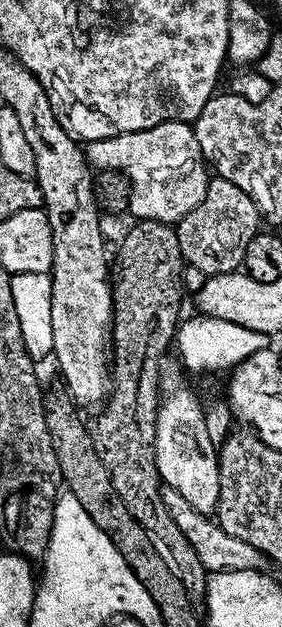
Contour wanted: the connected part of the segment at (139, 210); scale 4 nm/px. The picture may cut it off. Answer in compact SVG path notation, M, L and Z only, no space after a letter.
M168 120L147 130L119 132L109 136L103 137L102 140L93 140L90 144L86 143L84 145L85 158L94 169L117 168L125 173L131 182L128 210L130 217L137 220L158 220L163 224L173 226L191 210L195 210L199 202L203 202L203 194L207 194L211 172L207 167L205 155L199 150L199 142L195 138L193 129L186 121Z

